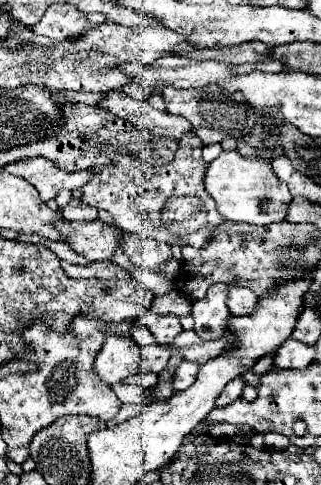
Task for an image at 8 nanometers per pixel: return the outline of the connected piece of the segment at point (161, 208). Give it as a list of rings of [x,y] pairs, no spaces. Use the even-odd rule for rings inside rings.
[[[187,132],[179,140],[175,160],[165,166],[151,166],[131,154],[111,152],[111,160],[117,160],[113,166],[99,168],[93,178],[83,186],[83,202],[107,210],[117,220],[117,226],[123,232],[135,232],[143,238],[153,238],[169,244],[191,244],[203,248],[209,242],[209,236],[223,222],[215,204],[211,202],[203,178],[207,162],[201,156],[203,142],[193,132]]]

